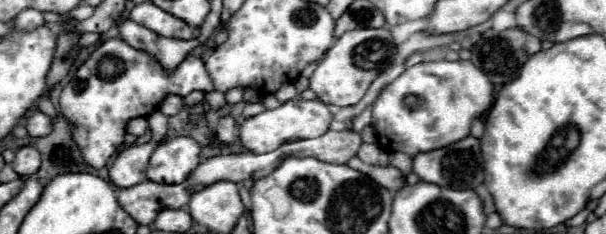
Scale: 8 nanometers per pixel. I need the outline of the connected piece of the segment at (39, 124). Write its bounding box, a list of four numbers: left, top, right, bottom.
[26,112,52,136]

